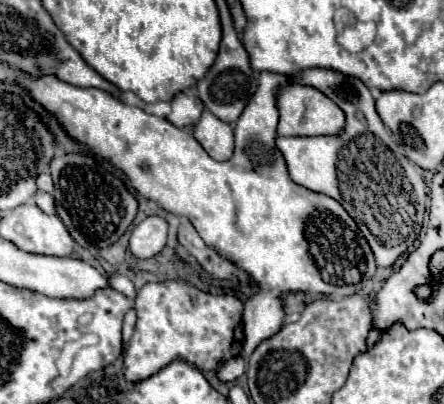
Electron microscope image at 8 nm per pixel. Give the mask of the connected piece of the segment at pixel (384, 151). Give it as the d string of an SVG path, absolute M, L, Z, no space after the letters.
M306 69L294 75L294 83L324 91L346 113L346 129L340 137L336 137L336 141L332 135L278 137L276 147L286 159L292 181L310 191L336 199L362 227L360 231L364 233L376 263L380 267L390 267L420 233L426 211L424 181L412 183L402 167L400 157L390 151L388 129L376 111L374 97L360 79L332 69Z

